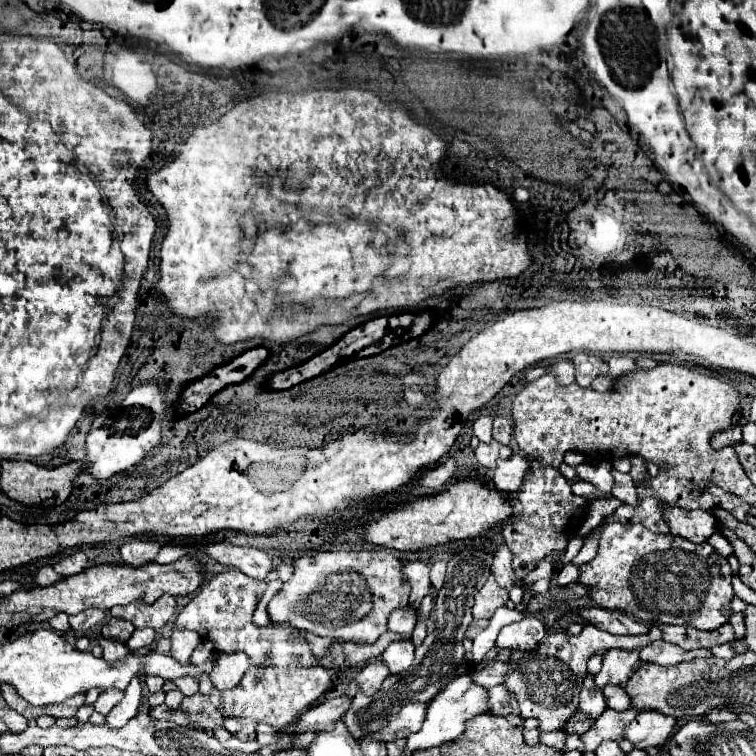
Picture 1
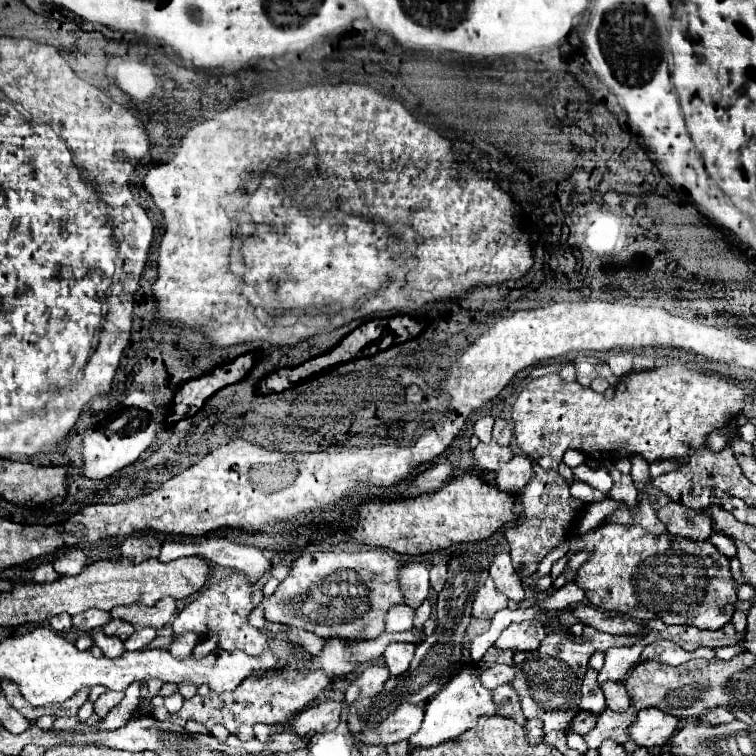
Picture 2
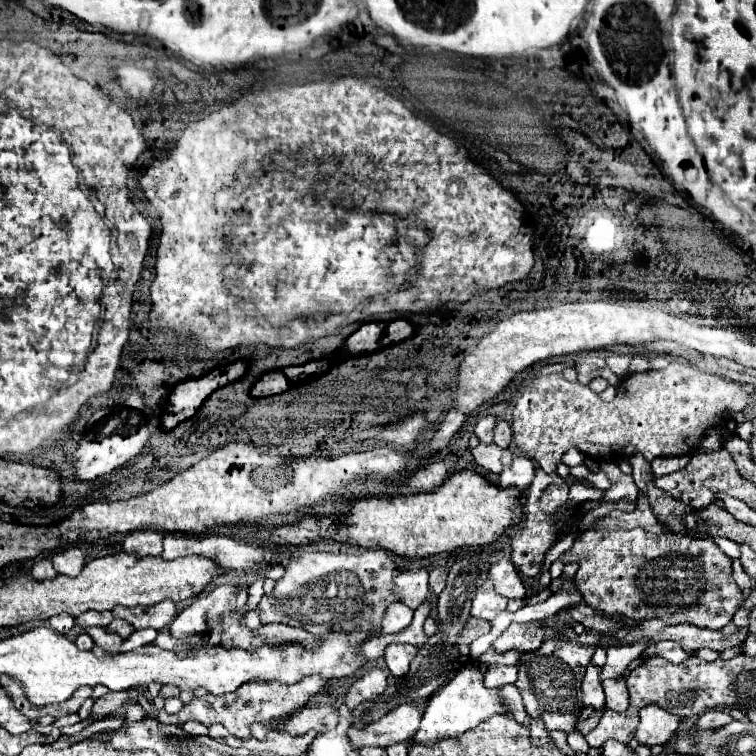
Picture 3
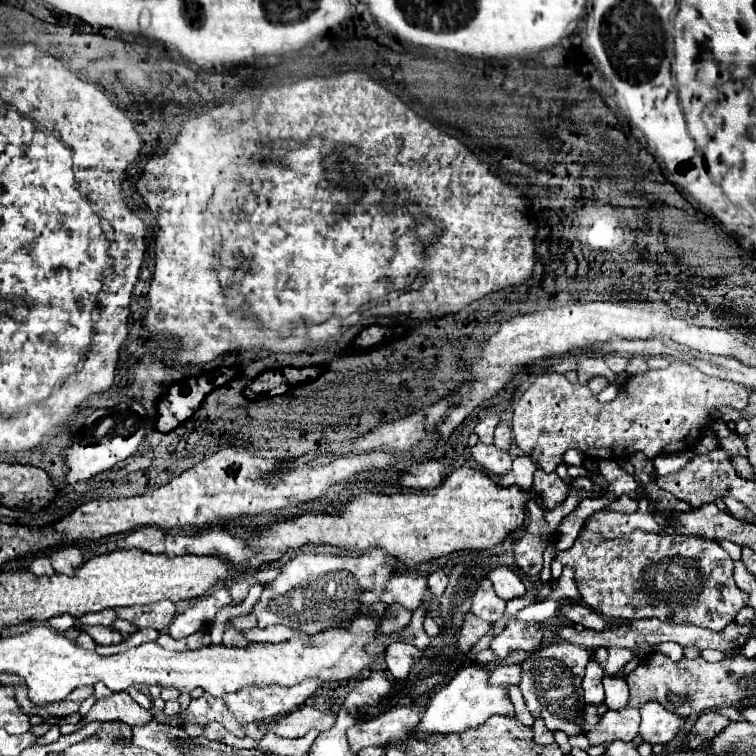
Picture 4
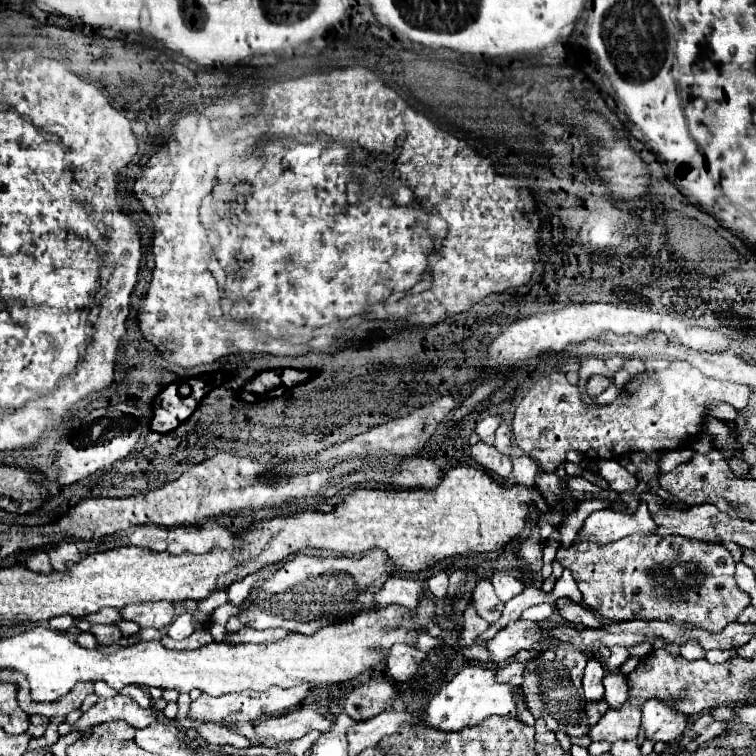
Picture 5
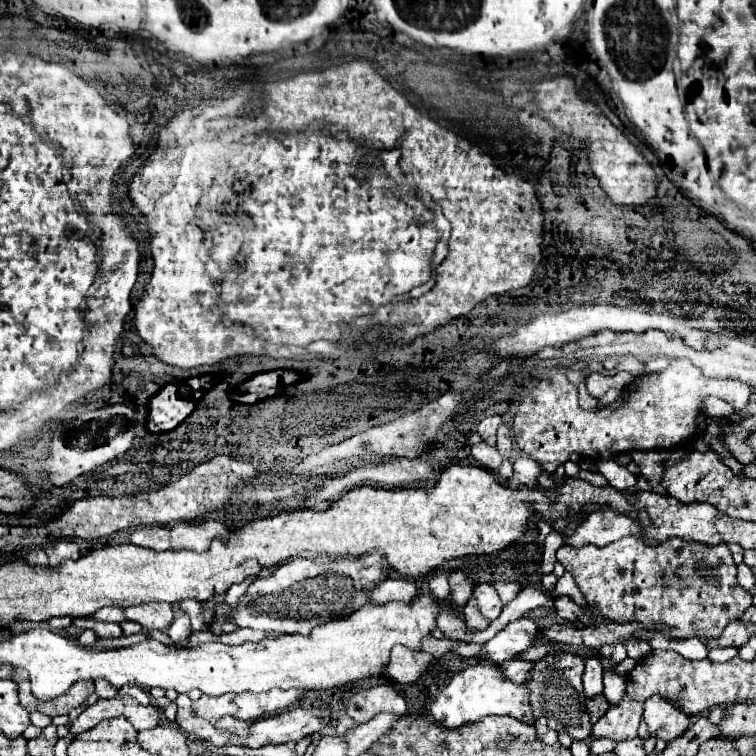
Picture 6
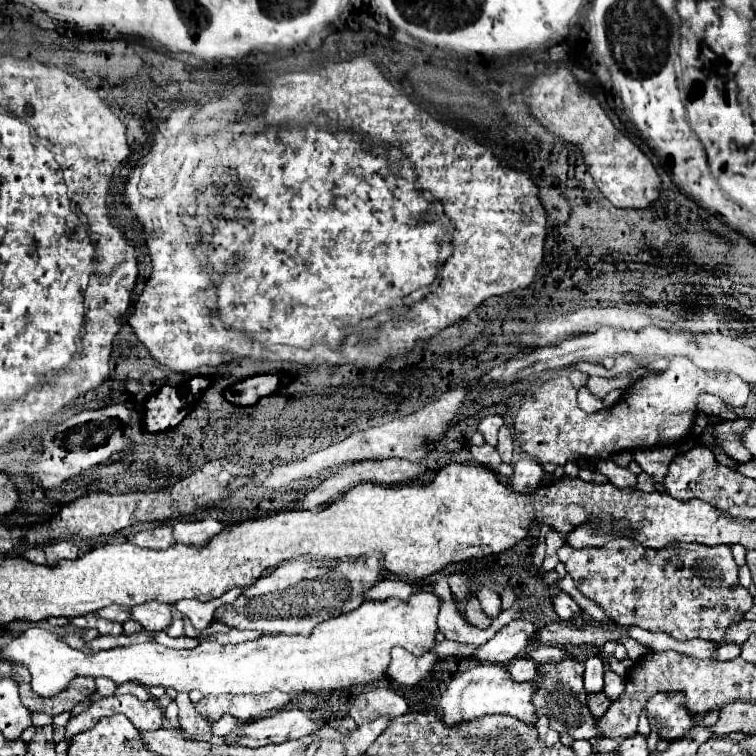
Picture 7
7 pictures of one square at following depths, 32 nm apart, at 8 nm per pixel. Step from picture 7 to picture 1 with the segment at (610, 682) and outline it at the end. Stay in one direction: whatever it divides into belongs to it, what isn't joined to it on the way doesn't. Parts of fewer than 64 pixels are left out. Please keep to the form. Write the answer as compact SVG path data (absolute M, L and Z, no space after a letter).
M608 684L606 688L602 688L604 696L606 696L606 704L608 708L616 710L616 712L622 712L622 710L628 710L630 708L630 696L626 694L624 686L616 686L616 684Z

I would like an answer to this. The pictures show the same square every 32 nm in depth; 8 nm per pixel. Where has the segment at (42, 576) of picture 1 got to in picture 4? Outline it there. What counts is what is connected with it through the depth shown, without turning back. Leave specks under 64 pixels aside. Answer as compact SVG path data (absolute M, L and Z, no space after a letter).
M42 554L42 556L34 556L28 568L30 568L34 574L38 574L38 576L52 576L52 574L54 574L54 568L52 568L52 564L50 564L50 558L44 556L44 554Z

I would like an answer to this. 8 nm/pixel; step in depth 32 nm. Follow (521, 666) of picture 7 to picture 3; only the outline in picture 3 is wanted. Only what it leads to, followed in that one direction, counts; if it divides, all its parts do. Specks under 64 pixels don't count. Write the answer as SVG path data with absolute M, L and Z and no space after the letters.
M490 666L486 670L486 684L488 684L488 688L514 684L516 680L518 680L518 668L516 666Z

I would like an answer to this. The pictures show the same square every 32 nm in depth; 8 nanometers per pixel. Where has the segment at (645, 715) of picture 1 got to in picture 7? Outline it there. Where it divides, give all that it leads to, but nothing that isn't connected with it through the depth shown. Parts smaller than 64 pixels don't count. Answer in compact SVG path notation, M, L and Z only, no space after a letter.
M682 692L656 694L646 704L646 710L648 710L648 720L658 724L660 736L668 742L684 738L694 726L694 718L686 710L686 698Z

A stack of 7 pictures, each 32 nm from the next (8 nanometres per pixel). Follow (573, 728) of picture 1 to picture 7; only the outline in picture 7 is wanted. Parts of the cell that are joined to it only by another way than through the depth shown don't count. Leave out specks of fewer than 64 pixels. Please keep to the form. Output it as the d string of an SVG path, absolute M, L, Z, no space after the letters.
M596 692L596 694L588 696L588 708L596 718L602 718L604 712L608 710L608 706L610 706L610 698L604 692Z

